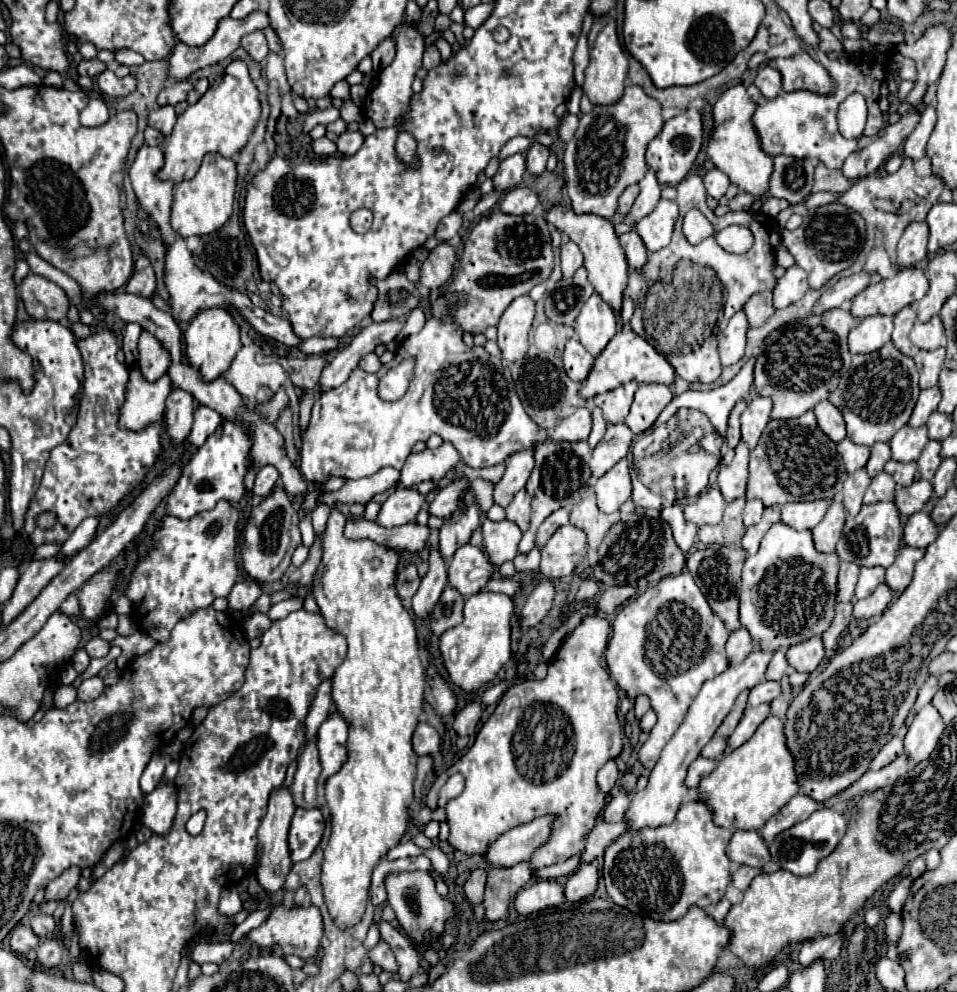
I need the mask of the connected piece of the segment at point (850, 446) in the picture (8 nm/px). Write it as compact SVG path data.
M847 438L837 444L837 450L839 450L839 454L843 456L843 464L845 464L847 472L857 472L857 470L861 470L861 468L867 464L869 454L871 454L871 448L853 444L853 442L847 440Z

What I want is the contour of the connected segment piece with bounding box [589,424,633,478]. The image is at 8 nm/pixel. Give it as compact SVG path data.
M609 424L605 438L597 444L591 456L591 472L593 478L601 478L607 470L611 470L621 458L627 456L629 446L633 442L633 432L625 424Z

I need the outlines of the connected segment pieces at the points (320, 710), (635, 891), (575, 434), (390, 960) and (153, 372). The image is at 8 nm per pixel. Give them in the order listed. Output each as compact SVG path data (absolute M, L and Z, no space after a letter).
M323 680L317 686L315 698L309 706L309 714L305 718L305 740L311 740L317 734L317 728L329 716L329 708L331 708L331 680Z
M697 800L687 802L679 808L677 818L671 824L653 830L645 828L641 832L625 832L605 850L603 880L607 894L615 904L627 910L663 922L679 920L693 904L701 908L717 904L725 896L725 888L731 882L729 858L725 856L729 840L731 840L731 830L713 824L713 814L707 808L707 804Z
M577 408L571 416L563 418L555 426L551 440L579 442L579 440L587 440L589 432L591 432L591 412L589 412L589 408Z
M379 940L379 944L369 952L369 958L373 964L381 966L385 972L397 972L397 968L399 968L389 944L385 944L383 940Z
M143 330L139 336L139 354L139 368L145 380L159 380L163 374L167 374L171 364L169 354L161 346L161 342L147 330Z

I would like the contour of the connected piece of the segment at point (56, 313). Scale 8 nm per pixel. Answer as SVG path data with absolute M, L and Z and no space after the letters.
M29 274L19 284L19 290L25 310L31 318L65 322L69 310L69 298L65 290L59 288L55 282L37 274Z

